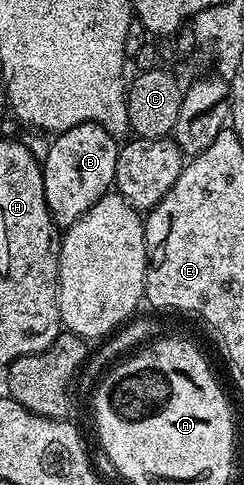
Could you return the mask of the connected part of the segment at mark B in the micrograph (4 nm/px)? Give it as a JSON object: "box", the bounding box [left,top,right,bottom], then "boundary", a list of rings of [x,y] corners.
{"box":[43,123,118,228],"boundary":[[[80,123],[60,132],[49,147],[45,159],[43,155],[43,189],[47,197],[49,211],[58,228],[70,227],[95,201],[110,194],[115,183],[118,140],[101,123]]]}

